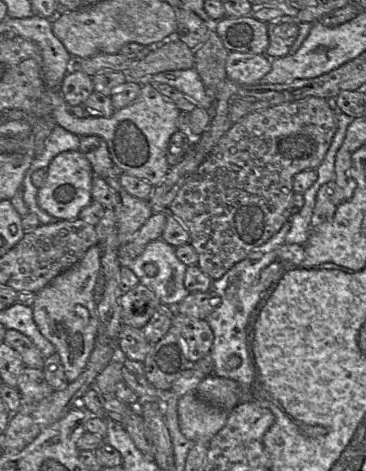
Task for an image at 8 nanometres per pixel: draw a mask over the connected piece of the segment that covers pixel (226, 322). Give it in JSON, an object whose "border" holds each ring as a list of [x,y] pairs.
{"border":[[[288,220],[268,241],[252,250],[243,260],[229,269],[223,277],[214,280],[210,288],[221,298],[220,305],[206,318],[214,334],[213,345],[209,352],[214,361],[212,374],[237,381],[244,399],[250,396],[250,388],[254,378],[247,343],[247,328],[250,316],[263,294],[260,292],[260,272],[277,260],[277,251],[285,243],[285,237],[290,227],[291,224]]]}

